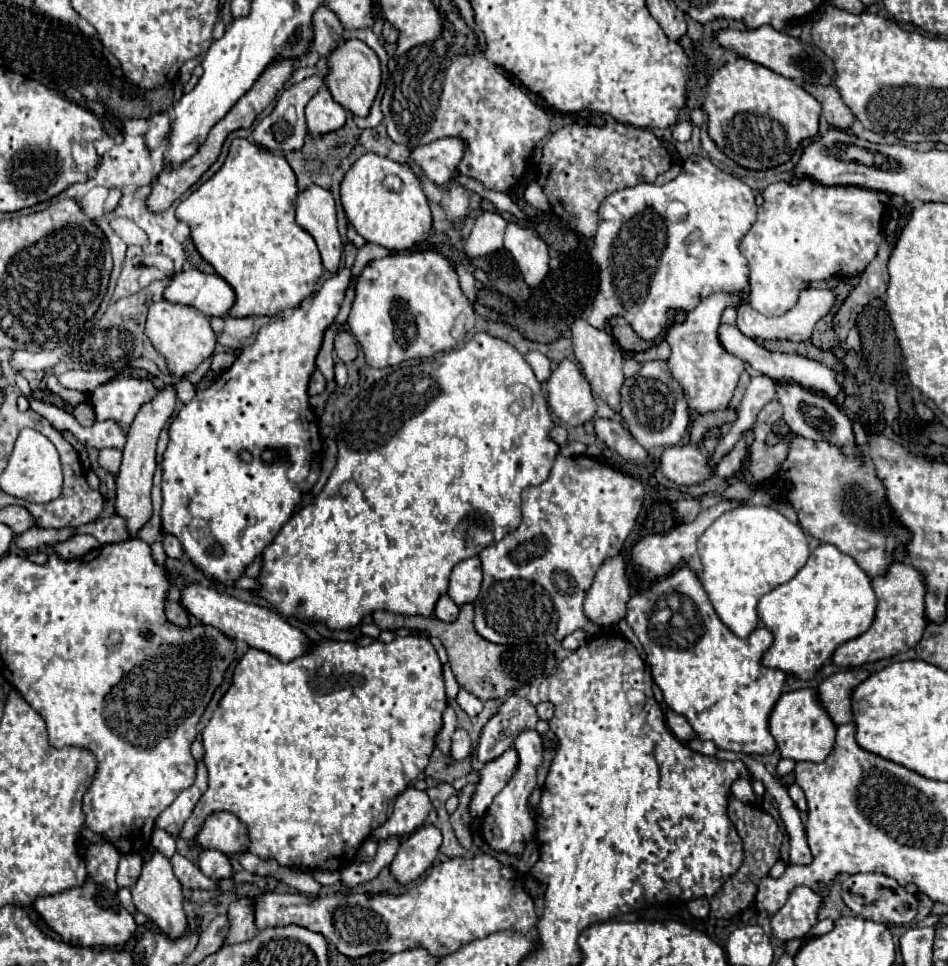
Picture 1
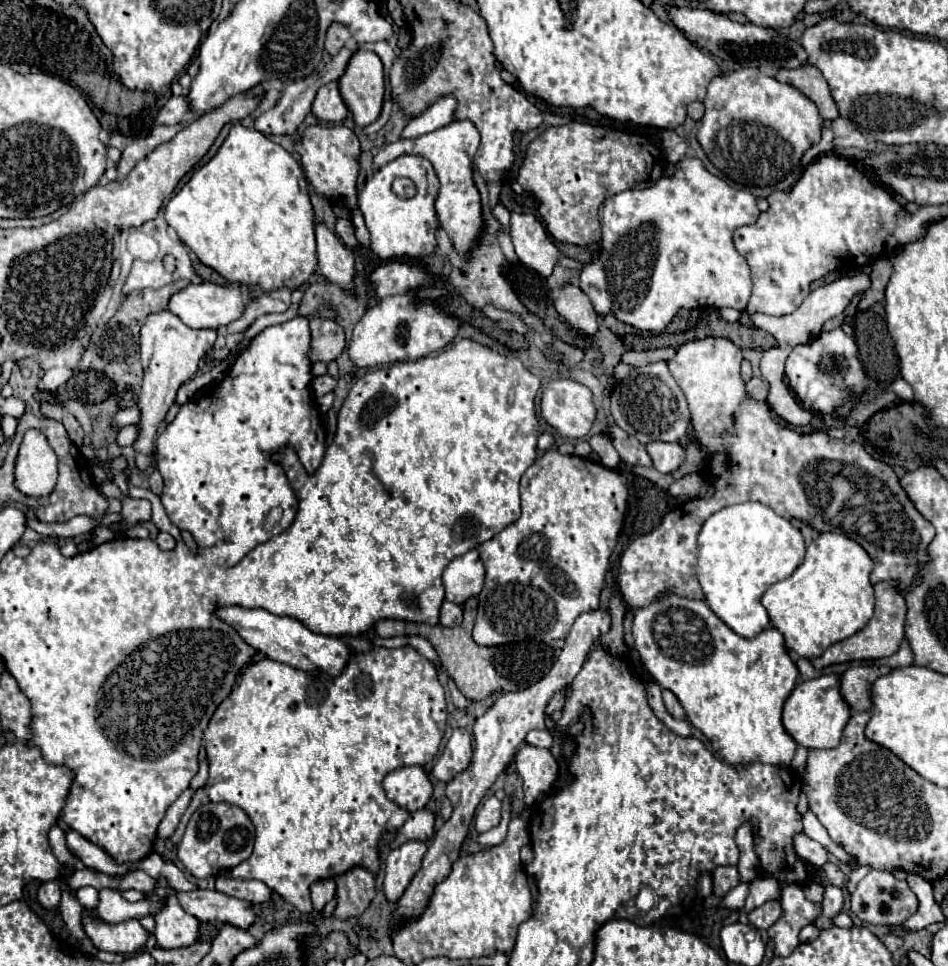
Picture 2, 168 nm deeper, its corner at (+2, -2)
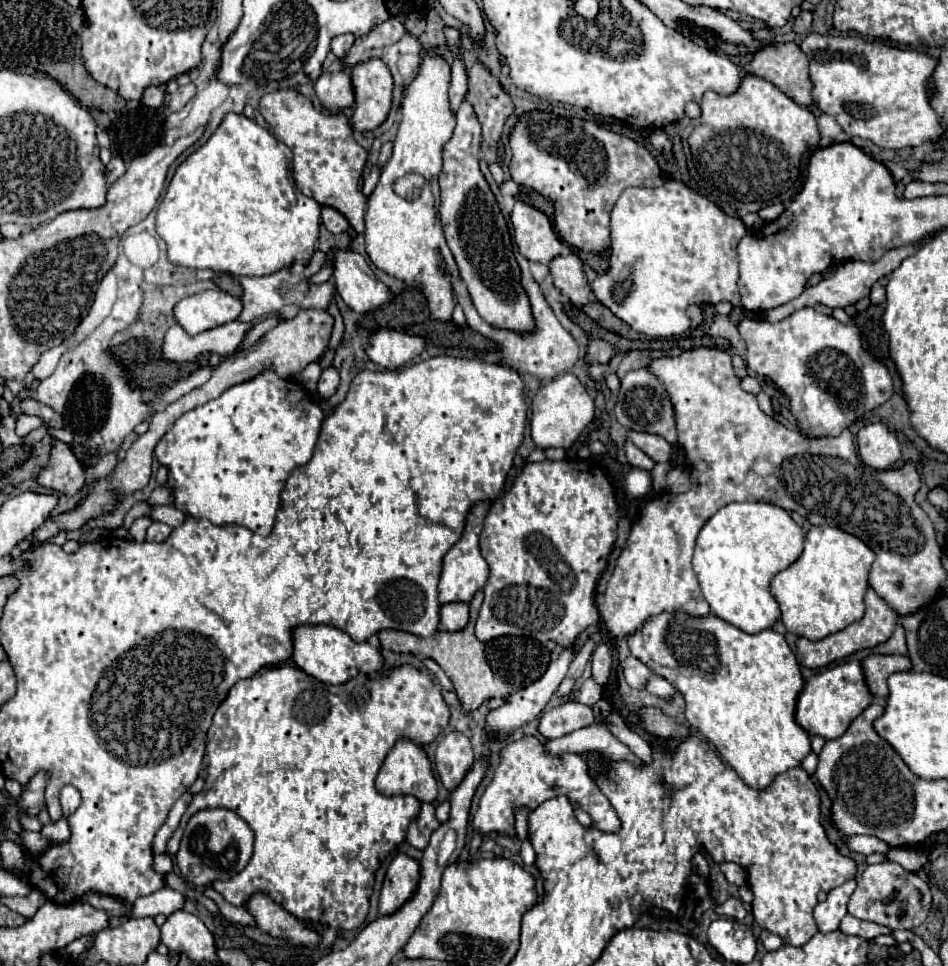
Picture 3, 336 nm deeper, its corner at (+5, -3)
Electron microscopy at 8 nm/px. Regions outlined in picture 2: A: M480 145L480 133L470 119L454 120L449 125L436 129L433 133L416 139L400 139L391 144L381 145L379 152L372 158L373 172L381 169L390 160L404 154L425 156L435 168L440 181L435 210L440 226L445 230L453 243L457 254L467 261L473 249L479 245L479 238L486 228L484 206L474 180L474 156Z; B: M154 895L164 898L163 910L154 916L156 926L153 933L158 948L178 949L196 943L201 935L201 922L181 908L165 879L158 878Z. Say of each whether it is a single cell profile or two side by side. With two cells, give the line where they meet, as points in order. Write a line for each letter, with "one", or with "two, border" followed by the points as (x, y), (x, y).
A: one
B: one

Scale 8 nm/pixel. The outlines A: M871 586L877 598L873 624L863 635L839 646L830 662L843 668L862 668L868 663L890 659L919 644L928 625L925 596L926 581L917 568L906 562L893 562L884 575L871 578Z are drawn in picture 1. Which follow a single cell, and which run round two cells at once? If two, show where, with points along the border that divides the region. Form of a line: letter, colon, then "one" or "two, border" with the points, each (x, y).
A: one

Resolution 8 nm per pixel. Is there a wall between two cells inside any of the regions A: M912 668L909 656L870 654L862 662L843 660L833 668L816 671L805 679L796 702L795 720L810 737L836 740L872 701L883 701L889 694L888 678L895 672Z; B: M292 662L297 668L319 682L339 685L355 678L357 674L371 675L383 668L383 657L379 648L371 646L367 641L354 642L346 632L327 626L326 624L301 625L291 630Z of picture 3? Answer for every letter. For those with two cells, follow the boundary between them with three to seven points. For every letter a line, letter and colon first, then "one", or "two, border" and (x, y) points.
A: two, border (861, 662), (865, 685), (874, 699)
B: one

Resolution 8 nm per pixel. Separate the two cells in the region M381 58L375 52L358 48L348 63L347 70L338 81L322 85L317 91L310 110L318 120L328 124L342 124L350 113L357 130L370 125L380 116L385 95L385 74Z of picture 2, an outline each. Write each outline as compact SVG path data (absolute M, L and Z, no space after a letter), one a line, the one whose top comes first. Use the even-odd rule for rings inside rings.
M359 47L351 56L347 70L338 79L341 96L353 116L357 130L372 124L380 116L384 101L383 95L385 95L385 74L383 72L384 66L381 58L375 52Z
M331 81L319 88L310 111L318 120L328 124L342 124L350 112L341 96L338 81Z

